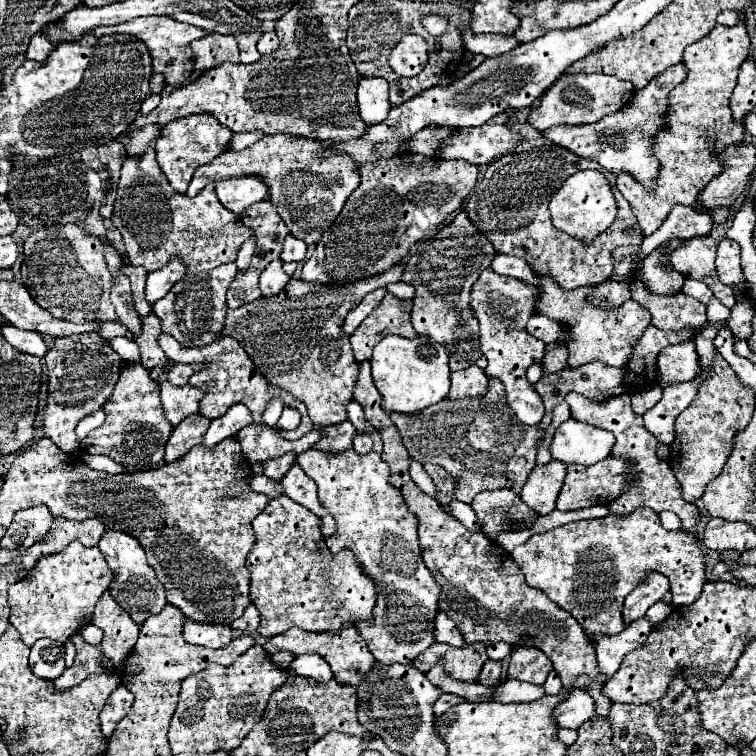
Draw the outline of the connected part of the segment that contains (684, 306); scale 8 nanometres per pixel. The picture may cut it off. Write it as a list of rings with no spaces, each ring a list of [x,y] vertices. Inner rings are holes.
[[[630,282],[630,292],[632,300],[650,310],[652,324],[660,330],[680,330],[686,326],[700,330],[706,322],[706,306],[686,294],[656,296],[638,282]]]

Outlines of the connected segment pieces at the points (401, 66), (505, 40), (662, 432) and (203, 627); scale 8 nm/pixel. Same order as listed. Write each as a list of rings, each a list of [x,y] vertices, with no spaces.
[[[406,34],[394,46],[388,60],[390,60],[390,66],[392,66],[392,70],[396,74],[400,74],[400,76],[416,76],[424,68],[426,60],[428,60],[426,52],[428,52],[428,46],[426,46],[424,38],[414,36],[414,34]]]
[[[470,28],[464,30],[464,50],[474,52],[474,54],[482,54],[486,58],[508,54],[516,46],[518,46],[518,42],[516,42],[514,36],[498,36],[496,34],[496,36],[488,38],[488,34],[474,36]]]
[[[702,370],[690,382],[666,386],[662,400],[643,415],[644,426],[658,438],[658,442],[672,444],[674,420],[680,414],[680,410],[684,410],[694,400],[696,390],[700,388],[700,380],[704,380],[704,378],[708,378],[708,370]]]
[[[186,620],[184,622],[184,638],[190,644],[200,644],[208,648],[228,646],[232,640],[232,628],[224,624],[200,624]]]

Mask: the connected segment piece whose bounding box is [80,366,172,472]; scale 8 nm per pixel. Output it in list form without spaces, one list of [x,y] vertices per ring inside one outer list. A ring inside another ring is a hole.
[[[130,366],[122,368],[120,378],[114,386],[112,396],[104,404],[106,420],[102,426],[92,430],[82,442],[82,450],[88,454],[106,454],[112,460],[124,464],[128,472],[138,470],[140,466],[164,464],[164,446],[172,432],[170,422],[162,414],[160,404],[160,386],[158,382],[152,382],[150,372],[144,366]]]

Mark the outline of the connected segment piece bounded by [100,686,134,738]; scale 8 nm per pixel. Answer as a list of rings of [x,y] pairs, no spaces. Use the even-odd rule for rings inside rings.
[[[118,686],[110,694],[104,710],[100,712],[100,728],[102,728],[104,738],[112,736],[112,732],[116,730],[116,724],[126,716],[128,708],[132,706],[132,702],[134,702],[134,696],[124,686]]]

